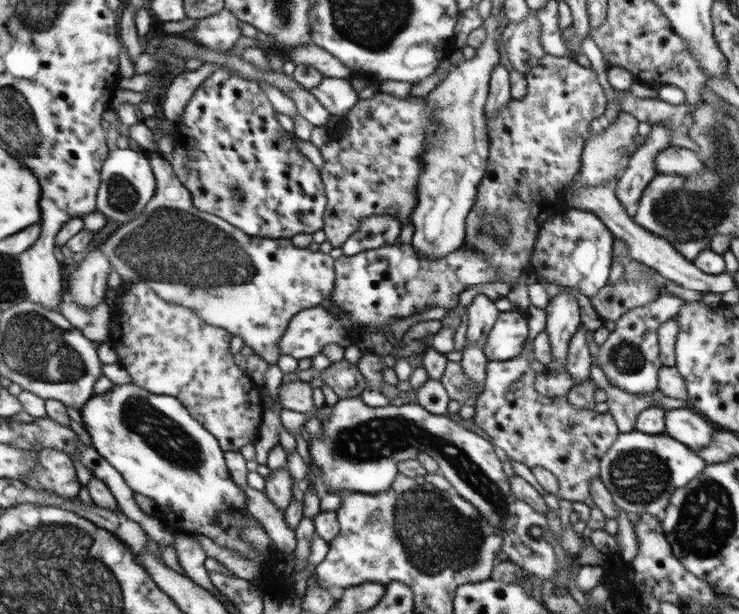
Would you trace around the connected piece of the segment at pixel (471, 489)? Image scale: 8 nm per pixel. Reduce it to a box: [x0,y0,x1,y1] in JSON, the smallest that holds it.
[303,396,560,580]

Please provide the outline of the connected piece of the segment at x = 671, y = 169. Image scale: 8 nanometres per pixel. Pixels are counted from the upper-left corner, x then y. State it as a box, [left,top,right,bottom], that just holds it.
[654,146,704,175]

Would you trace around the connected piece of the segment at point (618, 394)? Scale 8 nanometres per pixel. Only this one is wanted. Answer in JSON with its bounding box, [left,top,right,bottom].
[591,362,657,433]

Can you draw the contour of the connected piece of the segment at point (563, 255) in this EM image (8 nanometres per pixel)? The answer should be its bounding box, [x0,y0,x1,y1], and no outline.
[529,207,613,299]

